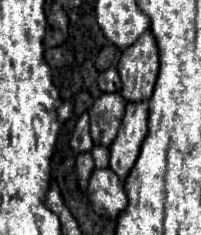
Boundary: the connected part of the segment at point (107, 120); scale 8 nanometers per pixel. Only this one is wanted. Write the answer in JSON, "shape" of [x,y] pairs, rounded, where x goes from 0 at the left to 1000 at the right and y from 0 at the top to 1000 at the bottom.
{"shape":[[[512,396],[453,455],[453,591],[473,617],[542,626],[602,540],[622,421],[592,396]]]}

